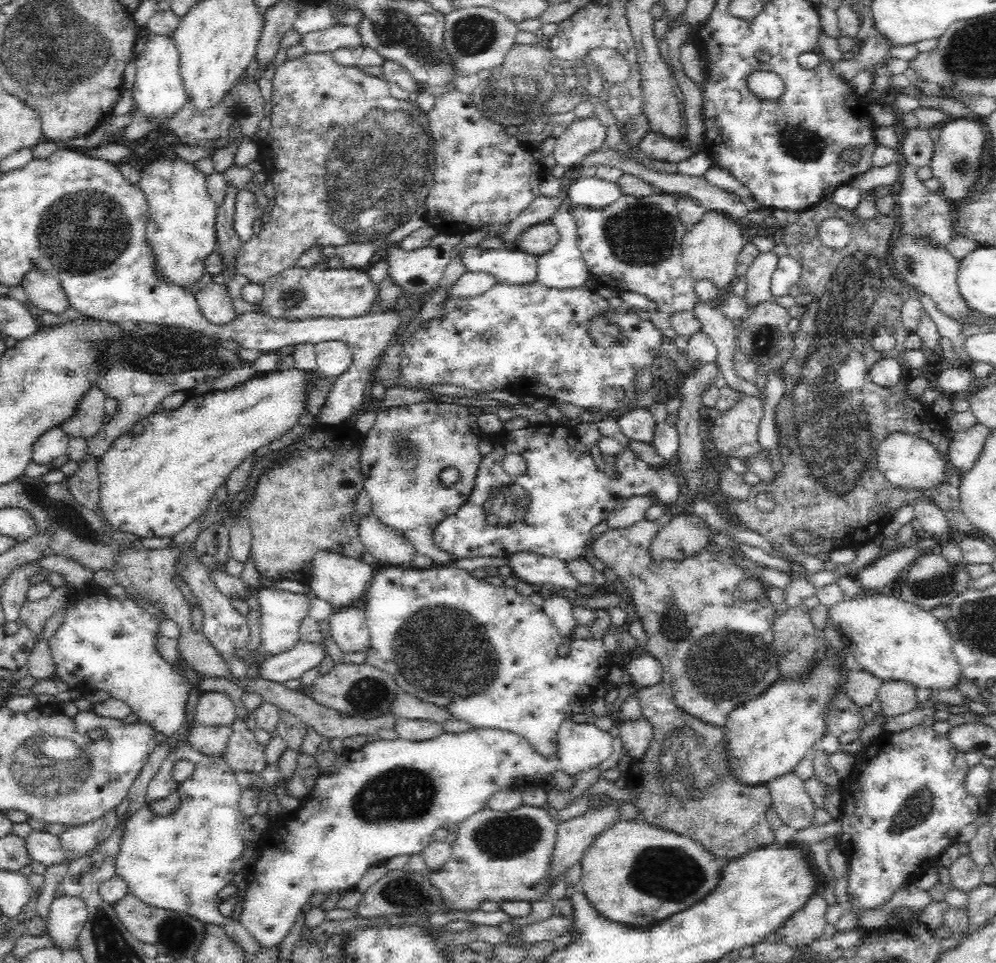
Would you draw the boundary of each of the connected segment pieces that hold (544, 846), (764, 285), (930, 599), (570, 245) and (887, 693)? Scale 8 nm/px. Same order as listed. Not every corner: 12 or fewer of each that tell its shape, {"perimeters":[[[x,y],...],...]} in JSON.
{"perimeters":[[[484,807],[427,876],[447,909],[533,903],[557,826],[542,807]],[[759,253],[746,271],[749,310],[773,299],[771,281],[779,258]],[[921,552],[894,593],[931,611],[973,580],[965,563]],[[566,198],[549,222],[559,242],[537,258],[542,287],[579,288],[592,276]],[[883,682],[877,693],[885,717],[911,712],[916,687]]]}

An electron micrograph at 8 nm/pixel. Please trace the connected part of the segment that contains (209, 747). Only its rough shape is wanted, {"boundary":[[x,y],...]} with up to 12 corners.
{"boundary":[[232,725],[192,728],[192,748],[221,756]]}

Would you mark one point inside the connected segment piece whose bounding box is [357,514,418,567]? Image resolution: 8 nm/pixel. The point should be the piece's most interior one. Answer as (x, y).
(387, 544)

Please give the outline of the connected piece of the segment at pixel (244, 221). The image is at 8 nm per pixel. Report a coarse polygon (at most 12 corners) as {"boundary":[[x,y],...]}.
{"boundary":[[252,190],[234,198],[233,228],[242,243],[254,236],[260,211]]}

